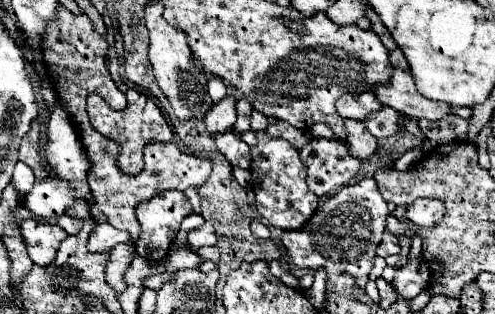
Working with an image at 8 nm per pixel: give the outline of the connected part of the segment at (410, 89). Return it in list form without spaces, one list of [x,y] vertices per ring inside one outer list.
[[[394,69],[386,85],[374,85],[372,93],[378,97],[378,101],[382,101],[384,107],[392,107],[410,119],[426,117],[434,121],[434,119],[448,117],[450,111],[450,105],[434,103],[422,97],[414,87],[414,77],[402,69]]]

